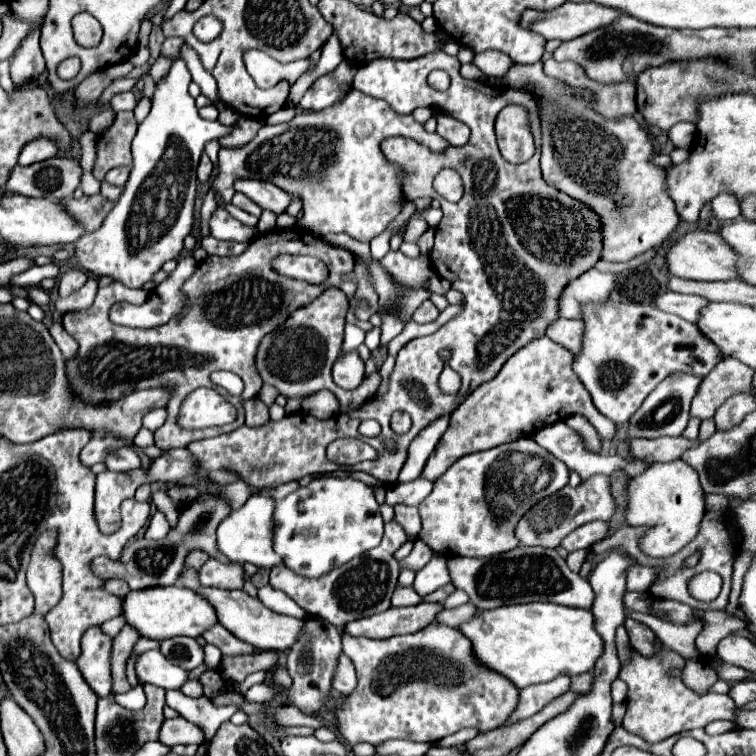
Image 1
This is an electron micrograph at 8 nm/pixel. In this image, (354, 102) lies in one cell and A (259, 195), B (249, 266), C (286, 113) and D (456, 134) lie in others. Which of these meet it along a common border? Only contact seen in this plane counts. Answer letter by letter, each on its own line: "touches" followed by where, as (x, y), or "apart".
A: touches (263, 181)
B: touches (309, 231)
C: touches (282, 122)
D: touches (442, 137)

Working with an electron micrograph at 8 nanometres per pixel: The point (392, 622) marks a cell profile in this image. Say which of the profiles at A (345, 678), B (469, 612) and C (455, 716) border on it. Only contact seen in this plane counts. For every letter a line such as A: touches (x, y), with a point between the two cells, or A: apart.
A: apart
B: touches (437, 614)
C: touches (384, 637)

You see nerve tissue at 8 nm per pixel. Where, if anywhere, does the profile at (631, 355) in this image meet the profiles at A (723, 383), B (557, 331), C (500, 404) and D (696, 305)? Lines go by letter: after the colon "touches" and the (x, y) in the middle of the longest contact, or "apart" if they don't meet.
A: touches (713, 368)
B: touches (582, 337)
C: touches (590, 393)
D: touches (674, 313)

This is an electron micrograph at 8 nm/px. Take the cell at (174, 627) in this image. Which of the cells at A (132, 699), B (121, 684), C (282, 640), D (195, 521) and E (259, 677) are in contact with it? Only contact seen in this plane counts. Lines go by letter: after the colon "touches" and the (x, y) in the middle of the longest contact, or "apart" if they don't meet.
A: apart
B: touches (135, 628)
C: touches (203, 597)
D: touches (153, 587)
E: apart

